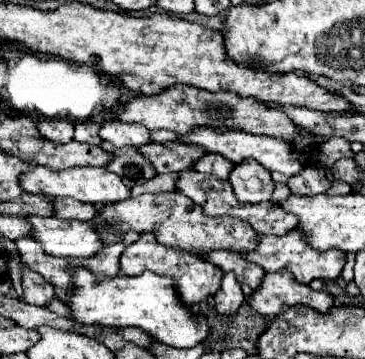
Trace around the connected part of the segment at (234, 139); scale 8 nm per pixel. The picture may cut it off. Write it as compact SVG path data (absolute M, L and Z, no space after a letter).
M198 129L198 131L188 133L188 137L180 137L180 141L202 145L206 151L218 153L218 155L234 161L234 163L242 163L246 159L256 159L268 171L280 171L286 177L294 177L294 175L298 175L304 169L302 161L296 159L292 147L286 141L276 141L276 139L270 139L270 137L256 137L256 135L248 135L244 131L234 131L234 129Z

